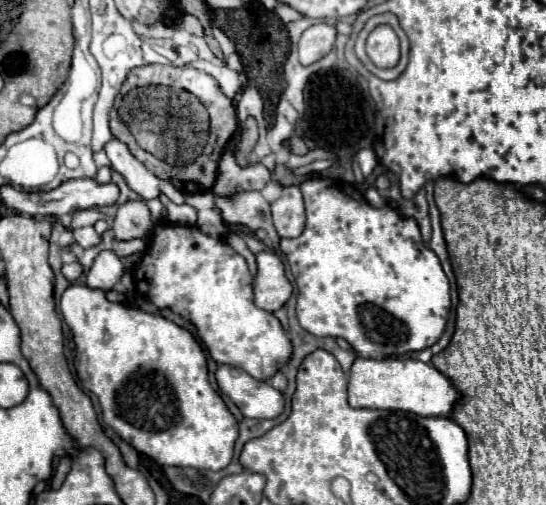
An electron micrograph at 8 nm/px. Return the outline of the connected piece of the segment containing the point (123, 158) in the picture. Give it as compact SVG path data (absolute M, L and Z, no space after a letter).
M111 139L105 145L105 153L111 161L111 167L123 175L129 189L133 189L141 199L155 199L159 195L167 195L173 203L185 203L185 195L181 191L177 191L169 181L159 179L145 165L141 165L129 153L125 143Z

